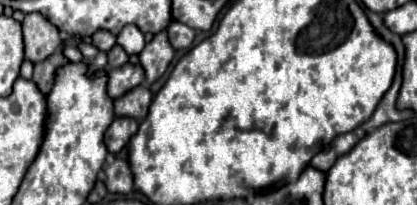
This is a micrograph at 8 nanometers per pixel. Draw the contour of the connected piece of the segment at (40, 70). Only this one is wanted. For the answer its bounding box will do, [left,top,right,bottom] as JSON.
[32,49,68,95]

